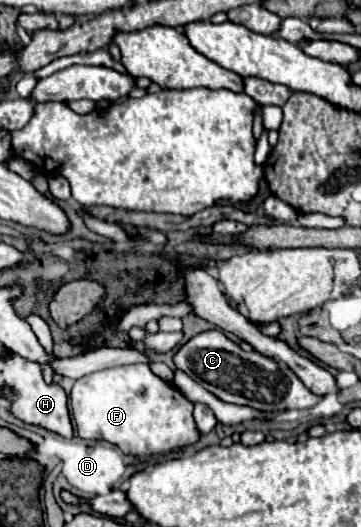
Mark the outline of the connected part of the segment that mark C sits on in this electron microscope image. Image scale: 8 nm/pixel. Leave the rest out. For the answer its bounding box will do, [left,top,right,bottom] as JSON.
[173,330,321,412]

